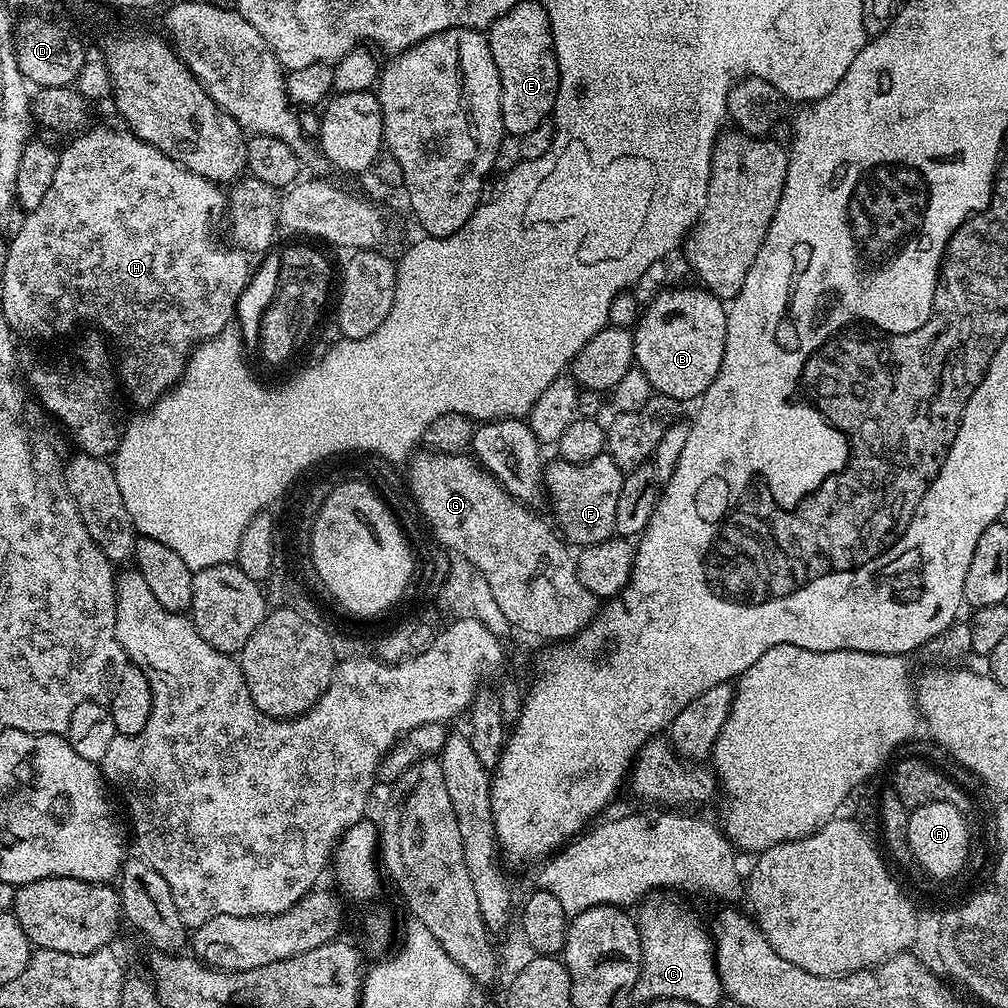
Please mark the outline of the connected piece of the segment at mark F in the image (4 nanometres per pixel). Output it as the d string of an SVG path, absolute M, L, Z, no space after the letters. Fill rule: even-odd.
M607 454L581 464L571 464L559 458L553 460L553 464L551 461L544 469L544 490L547 499L552 499L555 523L563 539L572 546L613 539L616 530L614 509L618 506L618 494L622 494L625 473Z

